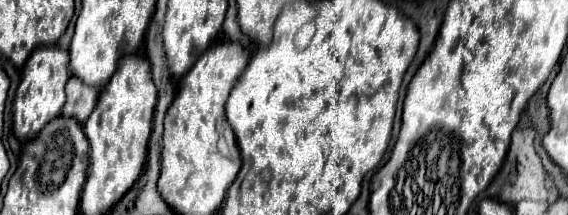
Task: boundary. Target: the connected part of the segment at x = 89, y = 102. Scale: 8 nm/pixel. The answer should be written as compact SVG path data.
M72 76L66 84L66 94L68 94L68 100L62 110L62 116L76 118L80 124L84 124L86 118L92 114L92 108L96 106L98 90L88 88L88 84L84 84L82 80L76 80L76 76Z

